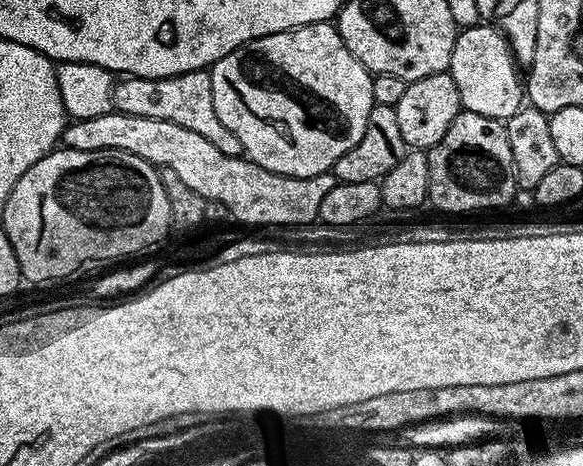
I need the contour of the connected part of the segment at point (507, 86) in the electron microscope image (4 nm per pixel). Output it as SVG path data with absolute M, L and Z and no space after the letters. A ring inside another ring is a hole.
M489 24L459 29L458 38L452 48L448 73L452 80L456 80L463 110L505 120L524 105L524 82L520 74L518 78L520 67L514 60L506 37Z

